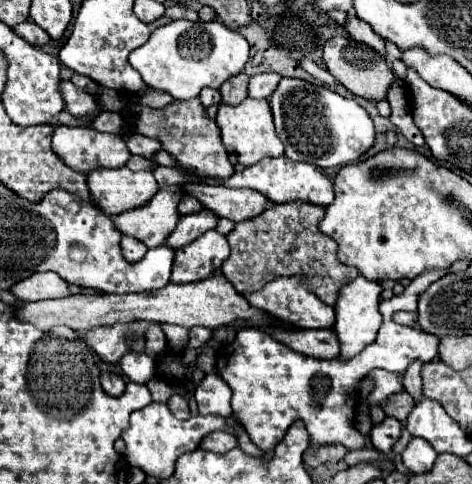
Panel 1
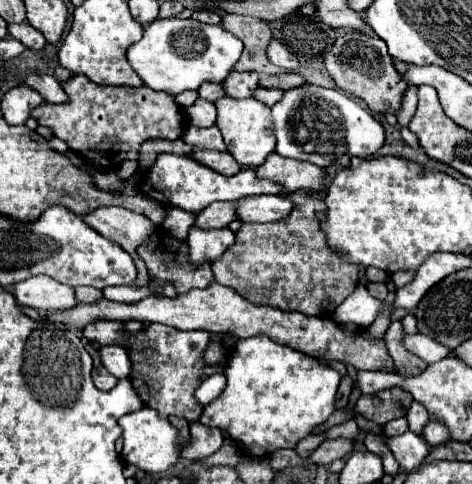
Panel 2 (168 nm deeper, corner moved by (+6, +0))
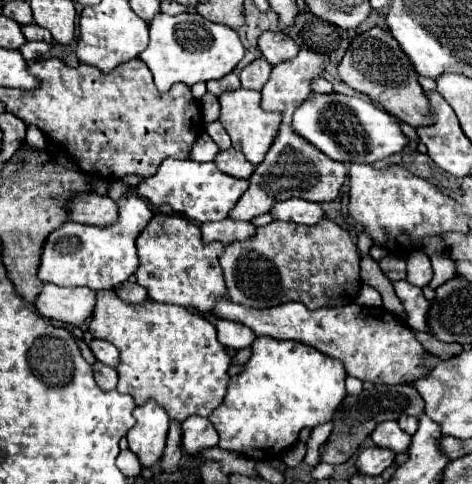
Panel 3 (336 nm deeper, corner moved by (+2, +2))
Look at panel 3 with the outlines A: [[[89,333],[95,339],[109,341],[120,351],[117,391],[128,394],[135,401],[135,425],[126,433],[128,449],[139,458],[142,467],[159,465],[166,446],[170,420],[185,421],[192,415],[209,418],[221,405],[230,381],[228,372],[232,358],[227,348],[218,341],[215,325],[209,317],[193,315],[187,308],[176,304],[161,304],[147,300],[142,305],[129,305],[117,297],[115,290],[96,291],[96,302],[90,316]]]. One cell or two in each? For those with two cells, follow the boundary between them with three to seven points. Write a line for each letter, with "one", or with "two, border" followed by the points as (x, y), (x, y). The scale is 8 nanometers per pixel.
A: two, border (136, 406), (152, 399), (170, 419)

